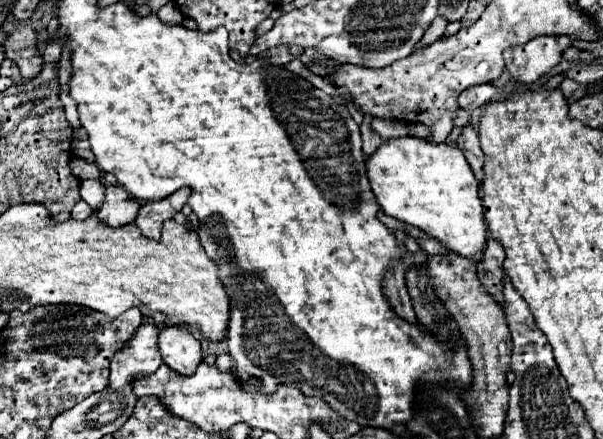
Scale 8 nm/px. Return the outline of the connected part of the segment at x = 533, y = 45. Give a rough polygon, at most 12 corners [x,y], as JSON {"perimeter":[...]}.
{"perimeter":[[569,37],[505,49],[515,81],[533,85],[563,59]]}

